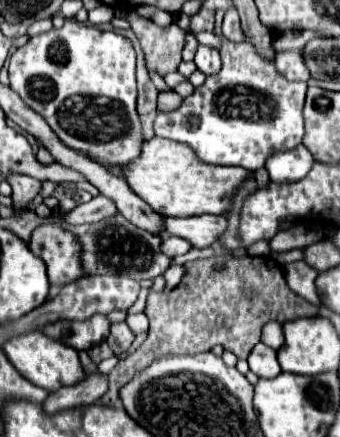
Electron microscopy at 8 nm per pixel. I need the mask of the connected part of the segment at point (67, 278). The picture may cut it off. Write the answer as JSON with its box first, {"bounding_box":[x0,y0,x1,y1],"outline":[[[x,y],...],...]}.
{"bounding_box":[29,202,85,284],"outline":[[[41,202],[35,206],[35,214],[47,223],[33,232],[29,248],[39,254],[47,264],[47,276],[55,284],[67,284],[85,276],[79,260],[81,246],[71,232],[52,220],[51,210]]]}

